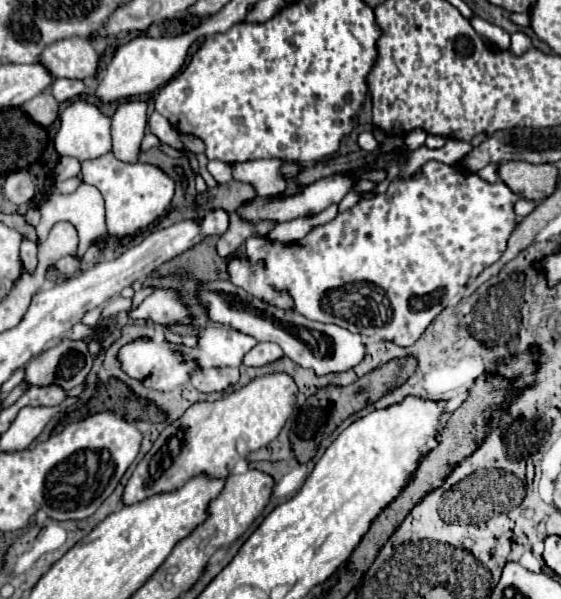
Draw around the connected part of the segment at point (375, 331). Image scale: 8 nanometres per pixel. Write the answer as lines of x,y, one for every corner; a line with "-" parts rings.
428,161
408,179
390,181
386,193
362,199
300,241
280,243
268,237
250,237
246,241
246,255
252,261
264,261
268,283
288,291
300,315
320,323
334,323
360,335
380,335
406,347
458,295
460,287
502,257
516,229
514,203
518,199
504,181
490,185
478,173
456,171
440,161

